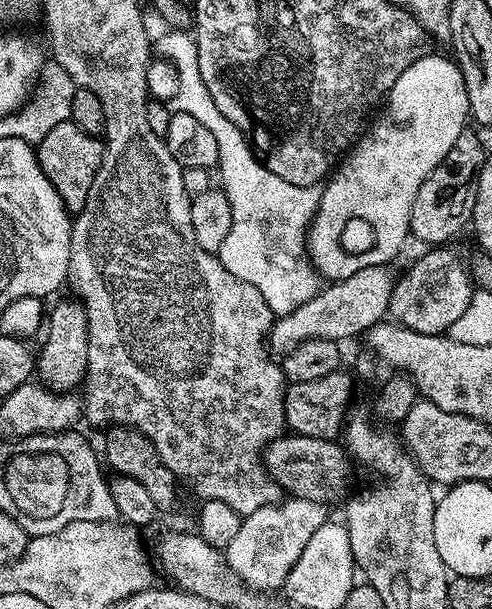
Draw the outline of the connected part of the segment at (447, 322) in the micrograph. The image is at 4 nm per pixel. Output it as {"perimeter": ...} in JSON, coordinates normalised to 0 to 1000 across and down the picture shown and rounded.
{"perimeter":[[[892,402],[862,412],[868,414],[819,453],[809,453],[791,511],[815,537],[866,550],[896,550],[915,545],[921,527],[945,514],[961,483],[961,460],[925,402]]]}

